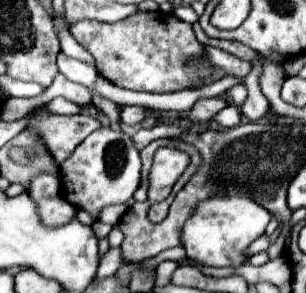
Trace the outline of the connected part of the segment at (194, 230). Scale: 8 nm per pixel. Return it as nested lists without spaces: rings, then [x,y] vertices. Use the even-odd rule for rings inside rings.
[[[229,195],[229,197],[207,197],[203,199],[193,215],[185,221],[181,229],[181,245],[187,251],[189,259],[195,259],[201,265],[209,267],[239,267],[249,261],[247,247],[265,233],[265,227],[271,219],[271,213],[265,207],[259,207],[247,195]]]

